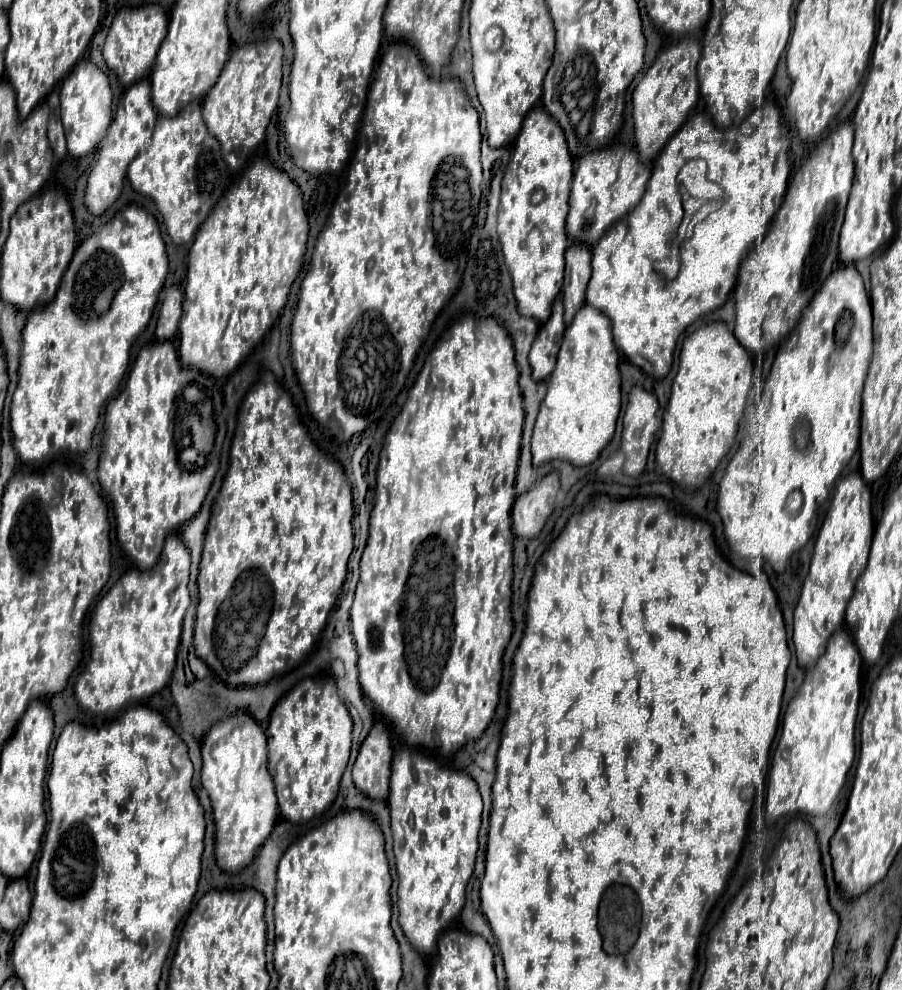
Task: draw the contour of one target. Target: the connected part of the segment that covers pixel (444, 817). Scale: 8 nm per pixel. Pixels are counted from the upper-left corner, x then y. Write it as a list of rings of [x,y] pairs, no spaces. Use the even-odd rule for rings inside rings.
[[[400,750],[392,762],[388,808],[392,814],[394,856],[398,872],[398,922],[408,942],[424,956],[436,954],[438,936],[458,922],[464,906],[466,884],[474,872],[474,858],[478,850],[478,830],[482,816],[482,796],[476,782],[466,774],[441,764],[433,756],[418,754],[416,750]]]

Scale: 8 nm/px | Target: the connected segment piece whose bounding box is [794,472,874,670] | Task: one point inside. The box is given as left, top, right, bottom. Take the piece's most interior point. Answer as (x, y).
(841, 552)

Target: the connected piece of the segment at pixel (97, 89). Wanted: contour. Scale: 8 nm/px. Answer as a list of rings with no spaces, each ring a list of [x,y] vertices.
[[[88,58],[80,60],[70,76],[62,82],[60,90],[60,108],[62,108],[62,124],[68,140],[68,152],[74,158],[90,154],[96,144],[104,138],[110,122],[112,122],[112,90],[108,76],[94,66]]]

